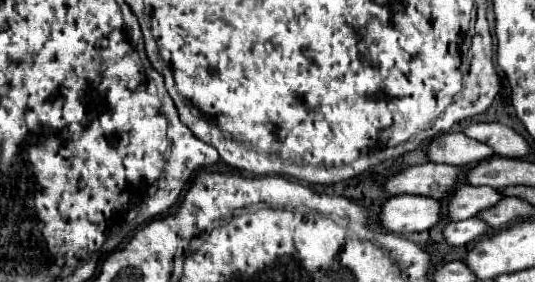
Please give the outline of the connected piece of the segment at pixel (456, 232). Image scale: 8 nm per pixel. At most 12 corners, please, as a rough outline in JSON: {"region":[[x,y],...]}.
{"region":[[478,218],[448,222],[442,230],[450,246],[480,240],[490,228]]}

